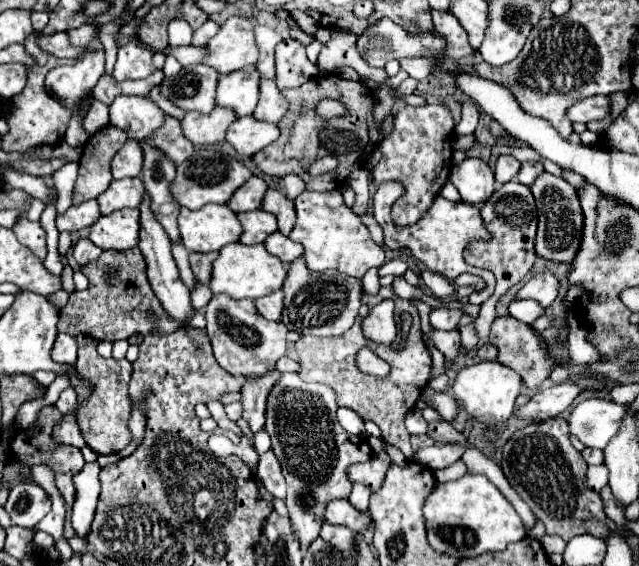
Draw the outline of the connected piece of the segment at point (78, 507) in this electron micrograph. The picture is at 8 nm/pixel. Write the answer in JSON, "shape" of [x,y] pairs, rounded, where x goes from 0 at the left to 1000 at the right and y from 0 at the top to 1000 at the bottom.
{"shape":[[[133,820],[133,827],[114,845],[121,862],[121,880],[114,890],[114,933],[121,947],[133,954],[133,961],[155,880],[155,845],[152,845],[155,830],[158,830],[155,820]]]}

